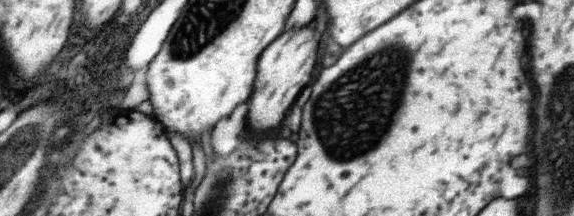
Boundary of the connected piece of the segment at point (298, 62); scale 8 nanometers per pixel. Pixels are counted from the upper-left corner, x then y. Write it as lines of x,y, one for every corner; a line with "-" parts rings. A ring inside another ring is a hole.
302,25
302,29
290,29
284,31
266,53
260,55
262,61
258,61
258,81
254,81
254,97
248,101
248,113
246,113
246,125
252,133
266,135
274,127
280,125
286,111
302,91
302,87
310,81
310,73
314,69
314,53
316,39
309,25

